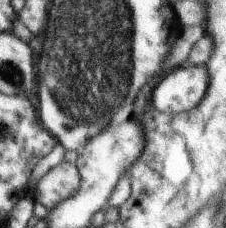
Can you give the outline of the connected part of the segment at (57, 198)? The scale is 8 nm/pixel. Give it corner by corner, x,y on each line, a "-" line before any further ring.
63,160
39,180
34,200
47,209
53,209
61,201
75,195
80,183
77,166

